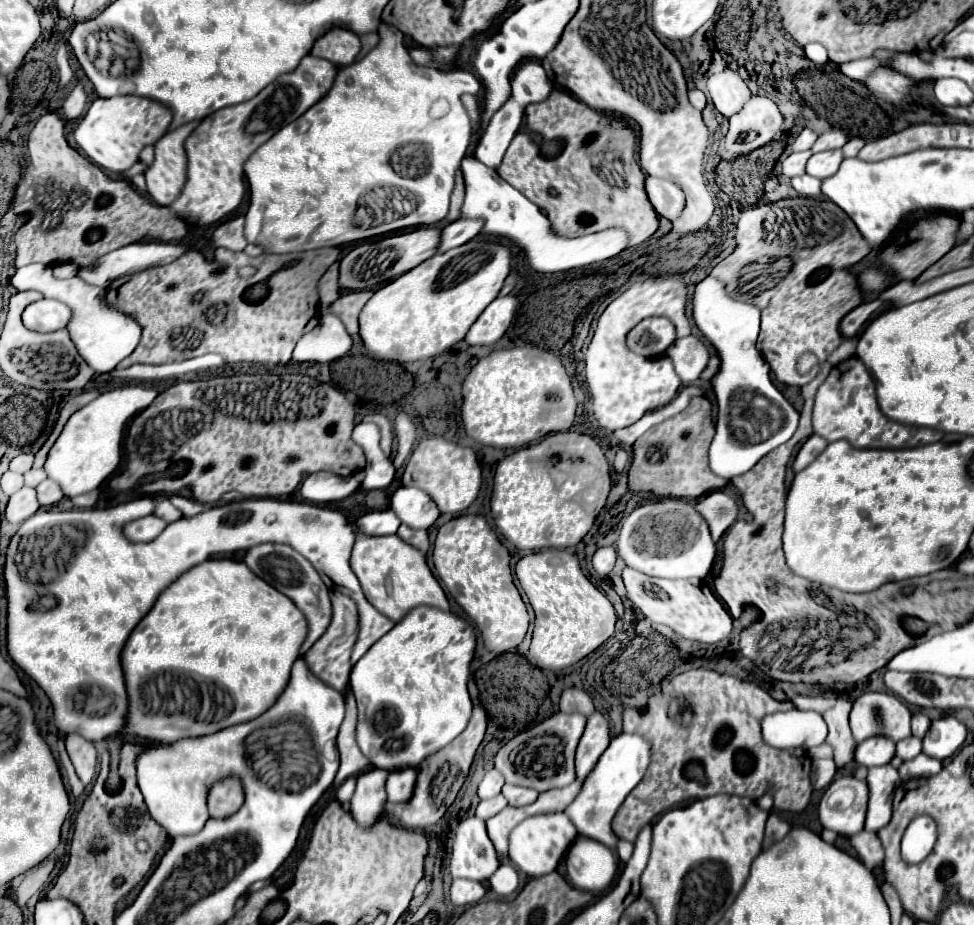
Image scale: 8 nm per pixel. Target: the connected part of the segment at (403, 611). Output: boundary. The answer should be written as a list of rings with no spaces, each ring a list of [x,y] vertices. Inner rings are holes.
[[[355,533],[355,545],[351,553],[351,569],[361,583],[367,601],[393,623],[399,623],[413,607],[429,605],[441,611],[449,611],[449,601],[425,563],[425,555],[415,547],[407,545],[397,535],[373,537],[365,533]]]

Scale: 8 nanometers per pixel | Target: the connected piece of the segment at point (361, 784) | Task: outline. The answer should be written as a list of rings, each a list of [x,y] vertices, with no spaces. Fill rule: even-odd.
[[[371,769],[357,777],[355,797],[351,799],[351,813],[363,827],[371,827],[383,813],[383,801],[387,795],[383,791],[387,771]]]

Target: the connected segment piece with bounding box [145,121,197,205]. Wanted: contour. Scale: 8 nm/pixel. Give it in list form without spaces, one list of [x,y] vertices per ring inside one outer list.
[[[197,121],[193,125],[179,127],[167,135],[163,135],[155,149],[155,161],[145,171],[145,181],[151,199],[157,205],[169,205],[181,191],[185,183],[185,169],[187,169],[187,157],[185,157],[185,137],[197,127]]]

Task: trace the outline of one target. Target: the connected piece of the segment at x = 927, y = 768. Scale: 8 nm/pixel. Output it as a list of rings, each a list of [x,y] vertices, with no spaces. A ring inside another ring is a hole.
[[[917,755],[915,759],[909,759],[905,761],[898,769],[899,775],[903,781],[909,781],[909,779],[915,779],[915,777],[931,777],[931,775],[937,775],[941,771],[941,763],[935,761],[933,757],[927,757],[927,755]]]

